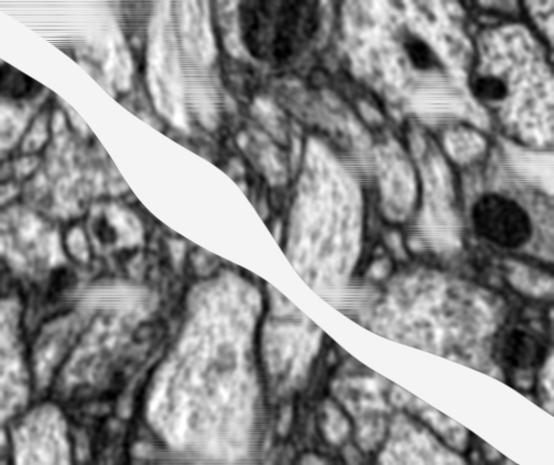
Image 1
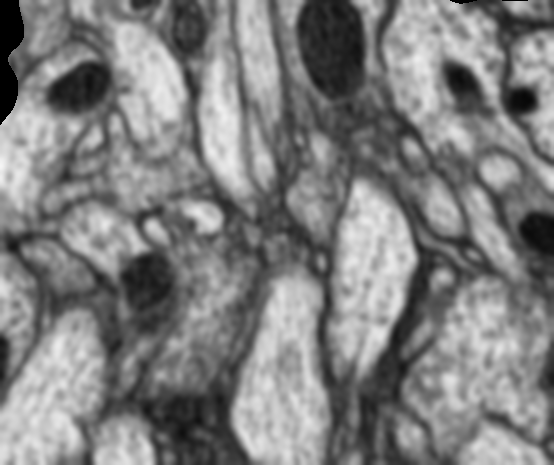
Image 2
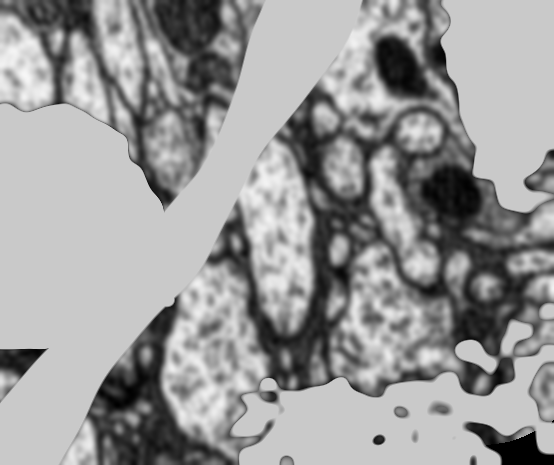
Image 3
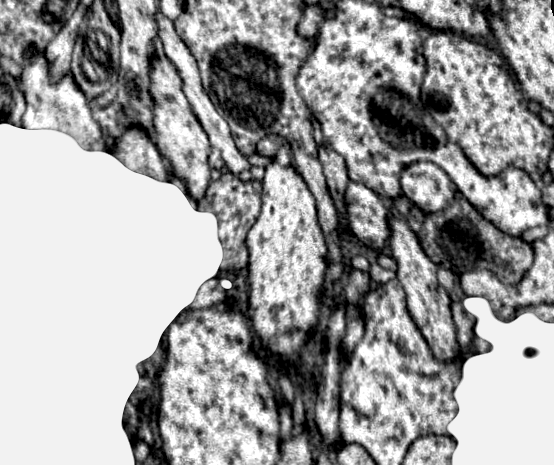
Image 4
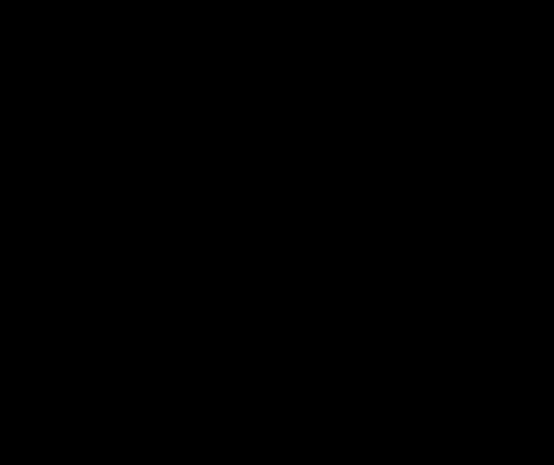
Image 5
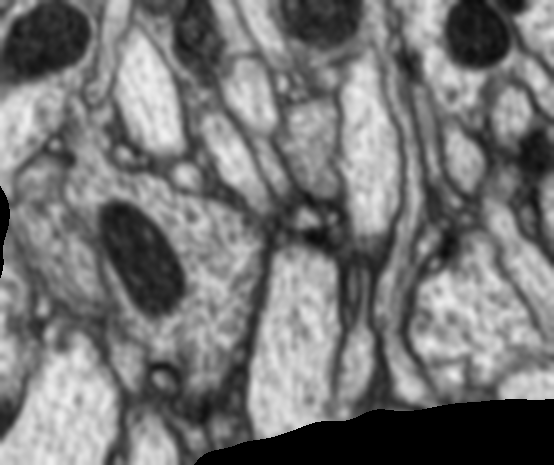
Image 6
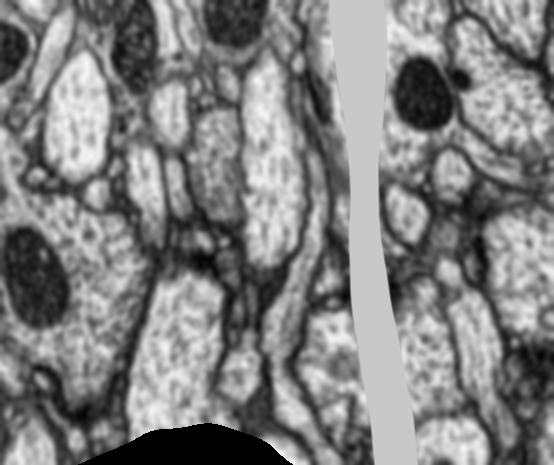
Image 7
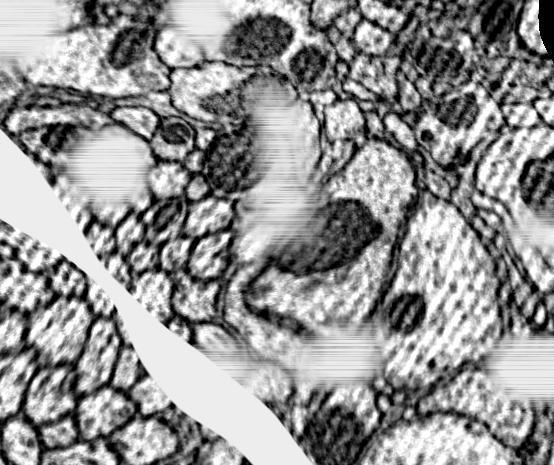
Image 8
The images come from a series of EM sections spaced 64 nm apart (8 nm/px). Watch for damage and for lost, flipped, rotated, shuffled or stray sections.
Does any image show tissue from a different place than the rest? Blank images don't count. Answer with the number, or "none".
8

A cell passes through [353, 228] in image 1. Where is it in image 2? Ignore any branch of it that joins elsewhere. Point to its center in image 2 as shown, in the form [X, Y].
[373, 257]

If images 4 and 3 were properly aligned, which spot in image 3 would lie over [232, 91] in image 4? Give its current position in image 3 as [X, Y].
[175, 11]

